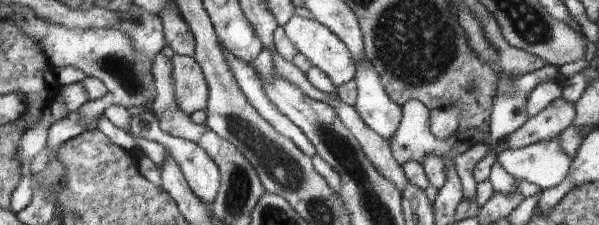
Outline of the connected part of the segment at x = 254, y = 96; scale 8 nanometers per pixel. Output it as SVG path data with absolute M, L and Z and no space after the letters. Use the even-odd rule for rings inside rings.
M225 50L227 64L240 89L246 96L249 104L264 118L281 136L288 138L305 156L314 159L317 155L315 147L308 138L297 128L272 102L261 88L260 81L255 69L238 60L229 51Z

